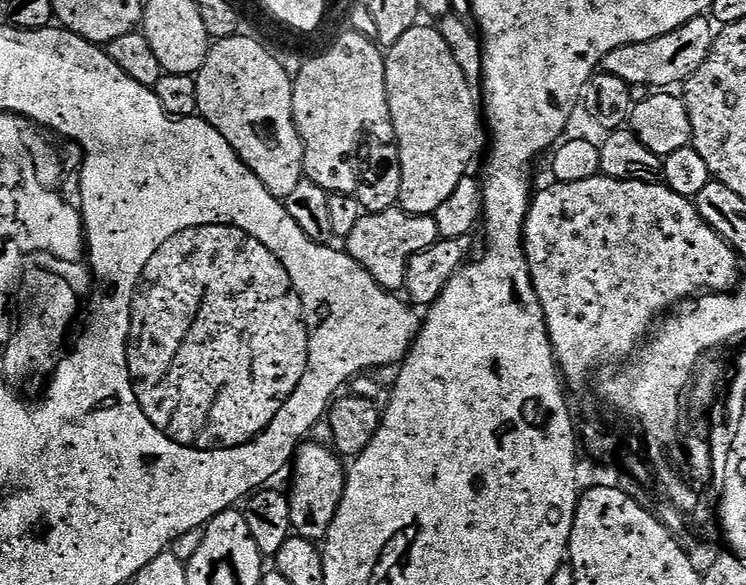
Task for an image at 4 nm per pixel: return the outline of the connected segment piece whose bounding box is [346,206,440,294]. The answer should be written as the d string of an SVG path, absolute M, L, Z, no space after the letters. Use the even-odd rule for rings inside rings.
M397 206L381 212L364 214L346 239L346 251L387 292L396 294L403 289L408 263L416 254L434 246L440 239L435 215L412 216Z

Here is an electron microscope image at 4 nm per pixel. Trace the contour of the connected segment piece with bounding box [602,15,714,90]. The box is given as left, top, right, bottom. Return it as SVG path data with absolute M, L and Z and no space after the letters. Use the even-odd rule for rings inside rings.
M707 15L695 16L690 22L678 26L678 30L670 30L670 34L662 34L662 38L650 38L650 42L634 42L606 54L603 71L614 74L614 78L622 78L622 82L648 88L644 90L668 90L677 84L683 85L695 74L698 66L706 62L712 49L714 24Z

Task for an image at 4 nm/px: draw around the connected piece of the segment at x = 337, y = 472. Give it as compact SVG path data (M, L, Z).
M301 443L290 465L292 489L286 492L290 502L290 522L293 533L303 540L323 542L328 539L330 522L334 522L334 514L338 514L338 506L342 502L346 464L327 443L308 443Z

